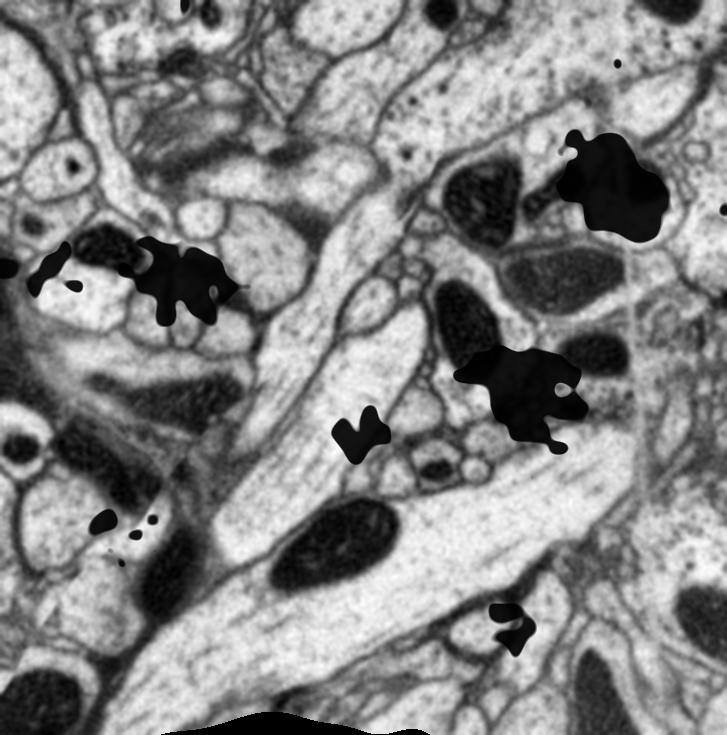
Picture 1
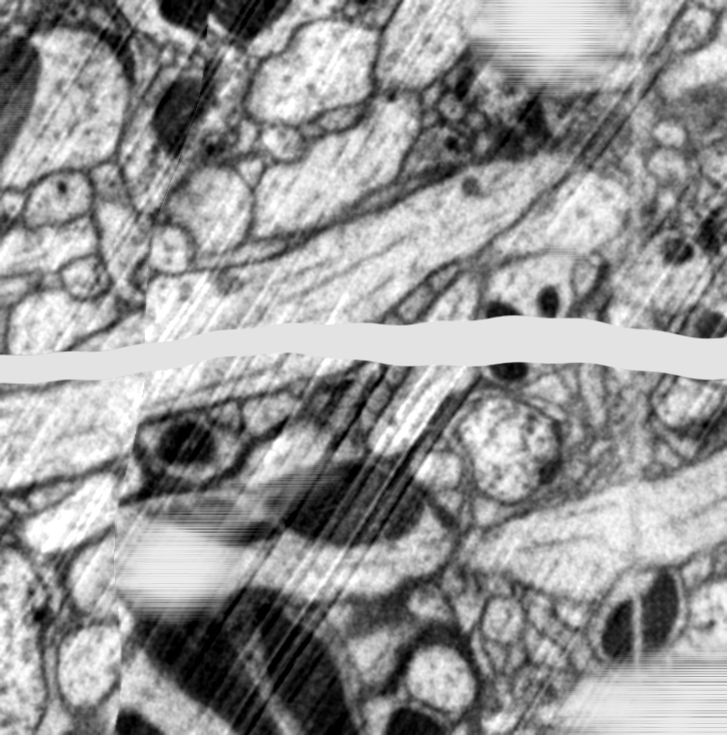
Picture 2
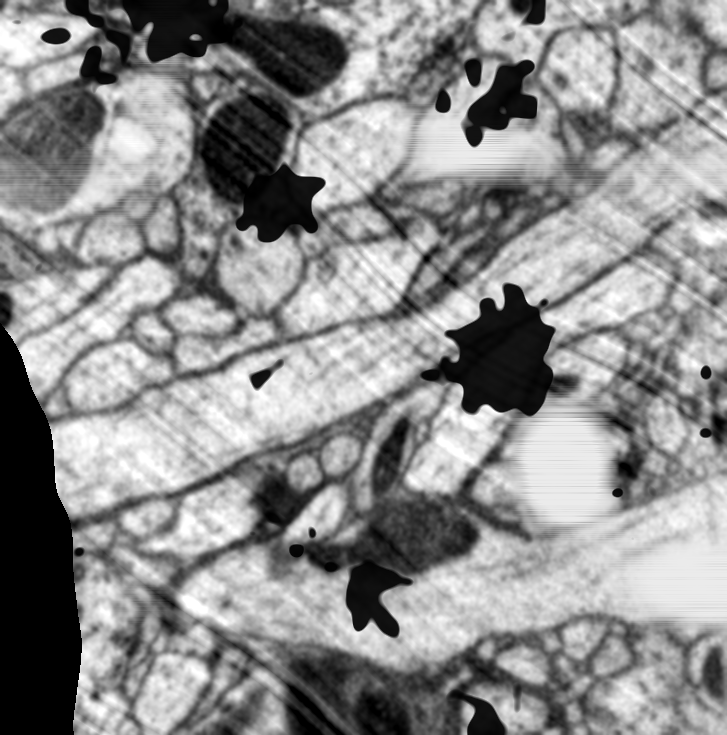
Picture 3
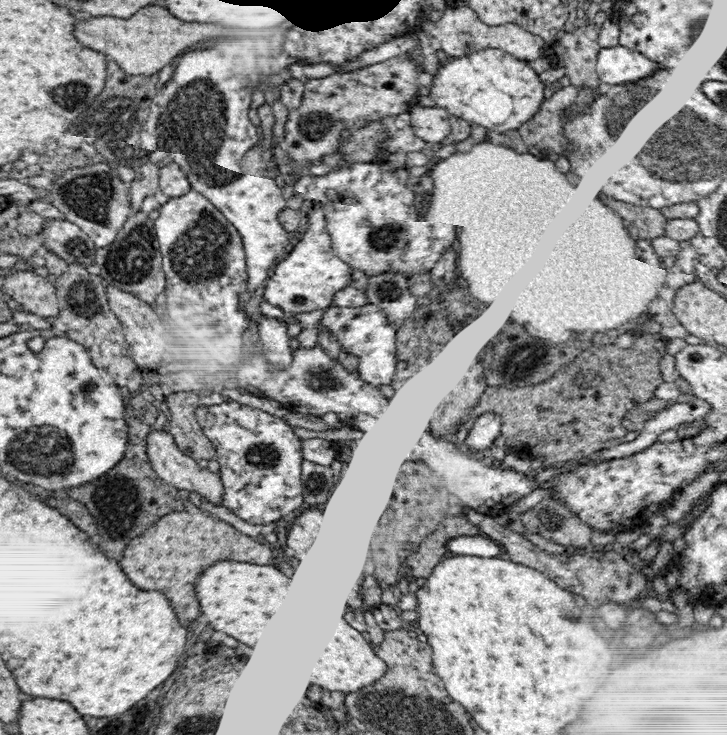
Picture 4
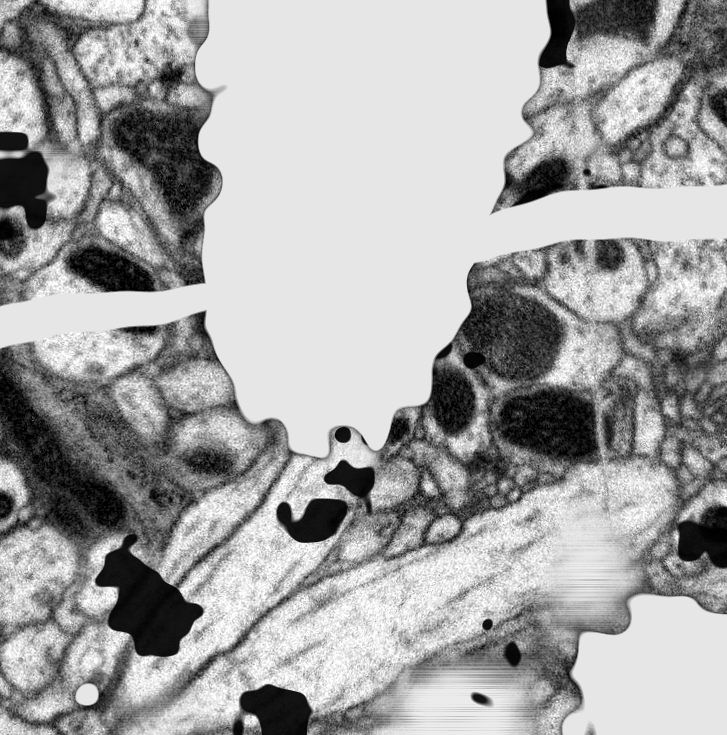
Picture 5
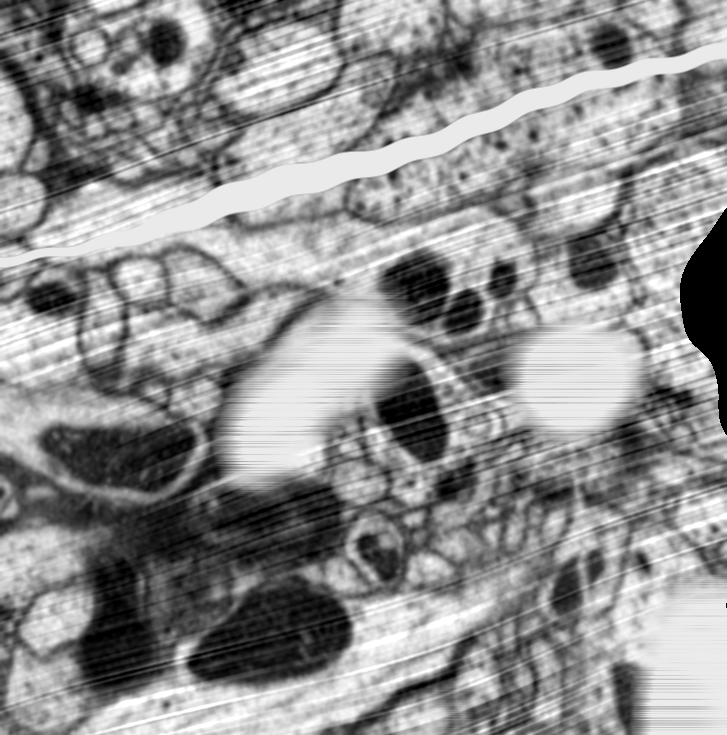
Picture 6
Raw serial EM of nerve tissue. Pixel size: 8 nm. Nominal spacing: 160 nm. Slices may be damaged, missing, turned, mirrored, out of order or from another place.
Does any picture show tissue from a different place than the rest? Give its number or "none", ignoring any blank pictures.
4

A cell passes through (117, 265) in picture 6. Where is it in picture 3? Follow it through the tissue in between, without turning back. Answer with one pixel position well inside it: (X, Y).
(206, 314)

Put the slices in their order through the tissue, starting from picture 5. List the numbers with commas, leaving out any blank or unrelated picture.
5, 1, 6, 2, 3

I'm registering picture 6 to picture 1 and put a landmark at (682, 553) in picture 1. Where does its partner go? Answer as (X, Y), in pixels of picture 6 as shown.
(619, 642)

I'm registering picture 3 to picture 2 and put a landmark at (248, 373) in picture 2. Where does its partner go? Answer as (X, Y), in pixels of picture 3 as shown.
(319, 417)

